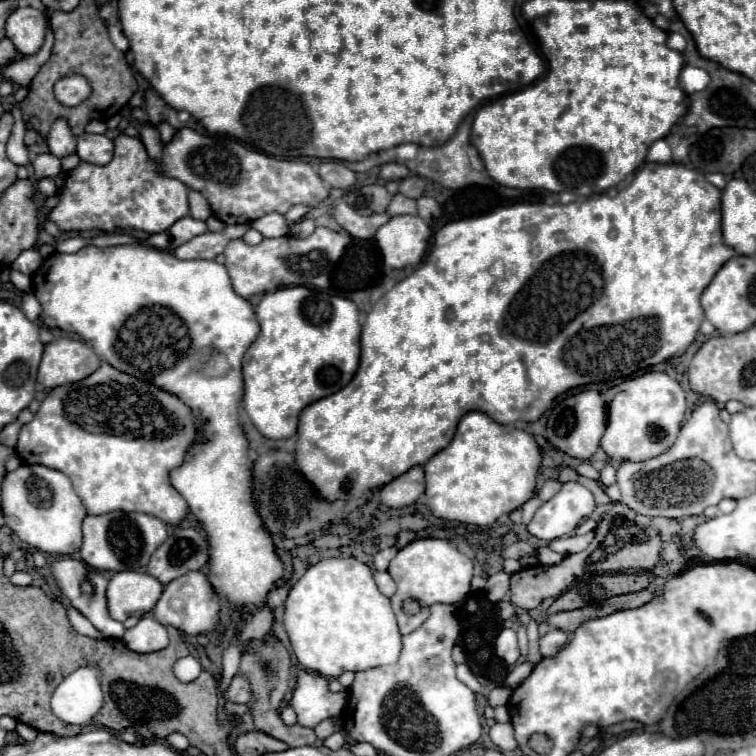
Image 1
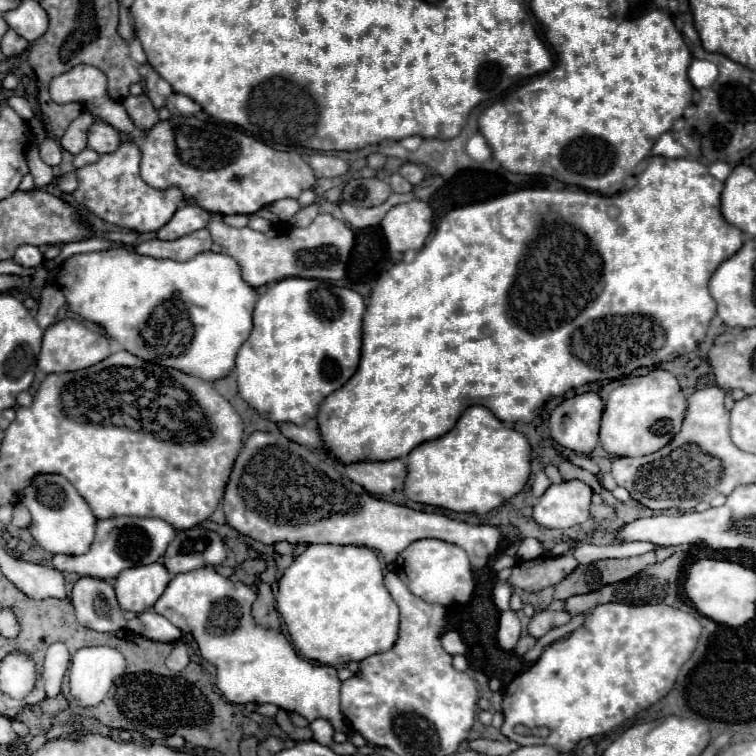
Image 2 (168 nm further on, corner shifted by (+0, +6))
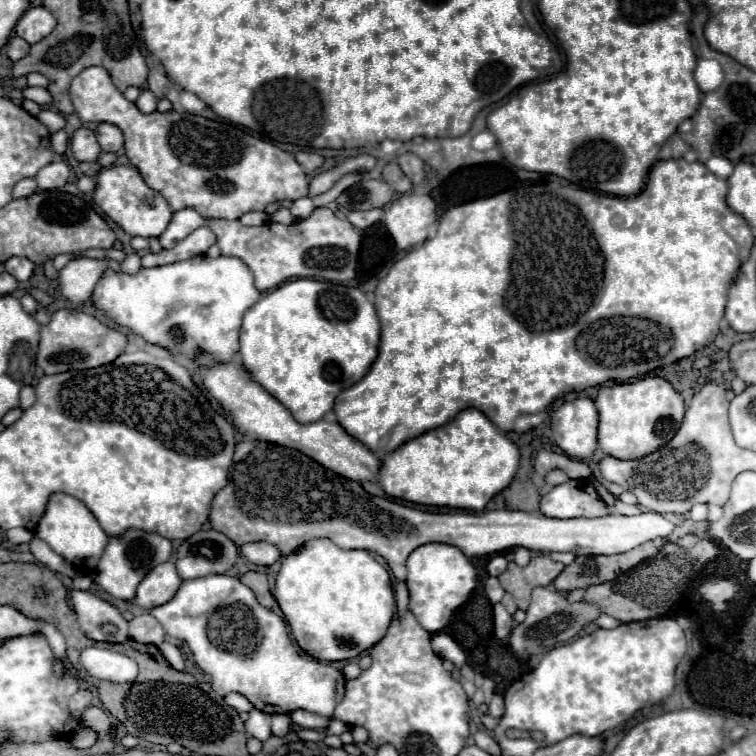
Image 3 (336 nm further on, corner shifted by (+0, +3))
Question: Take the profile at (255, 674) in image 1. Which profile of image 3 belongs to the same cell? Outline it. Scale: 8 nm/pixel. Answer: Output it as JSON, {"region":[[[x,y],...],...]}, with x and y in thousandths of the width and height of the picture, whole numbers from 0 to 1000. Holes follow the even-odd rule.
{"region":[[[327,757],[316,765],[324,775],[329,775],[337,786],[337,791],[343,794],[345,802],[351,804],[358,804],[358,799],[364,799],[358,783],[356,783],[356,770],[353,770],[353,762],[345,759],[345,757]]]}

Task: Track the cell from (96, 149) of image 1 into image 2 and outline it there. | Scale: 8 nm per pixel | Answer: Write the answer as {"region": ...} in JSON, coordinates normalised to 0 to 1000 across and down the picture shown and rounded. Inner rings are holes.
{"region":[[[126,160],[118,171],[118,194],[128,202],[149,202],[160,189],[157,173],[152,173],[139,160]]]}

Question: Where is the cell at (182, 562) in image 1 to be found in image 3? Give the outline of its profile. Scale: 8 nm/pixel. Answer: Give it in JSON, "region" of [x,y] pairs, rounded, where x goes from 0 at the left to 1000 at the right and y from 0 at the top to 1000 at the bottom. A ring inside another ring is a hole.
{"region":[[[276,698],[250,709],[234,725],[234,759],[242,767],[298,759],[313,741],[313,722],[292,704]]]}

